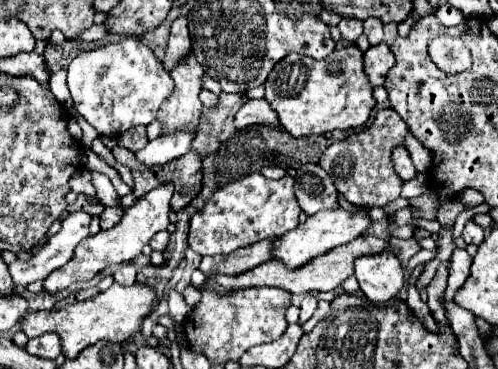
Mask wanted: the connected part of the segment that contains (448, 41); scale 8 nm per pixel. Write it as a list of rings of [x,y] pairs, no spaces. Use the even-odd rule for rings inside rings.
[[[437,37],[429,41],[429,55],[433,63],[449,75],[461,73],[471,67],[471,53],[461,39],[453,37]]]

